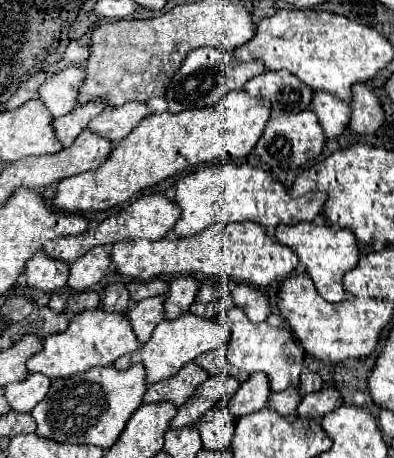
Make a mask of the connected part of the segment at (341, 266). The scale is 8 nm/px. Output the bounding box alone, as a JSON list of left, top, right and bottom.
[276,222,358,302]

